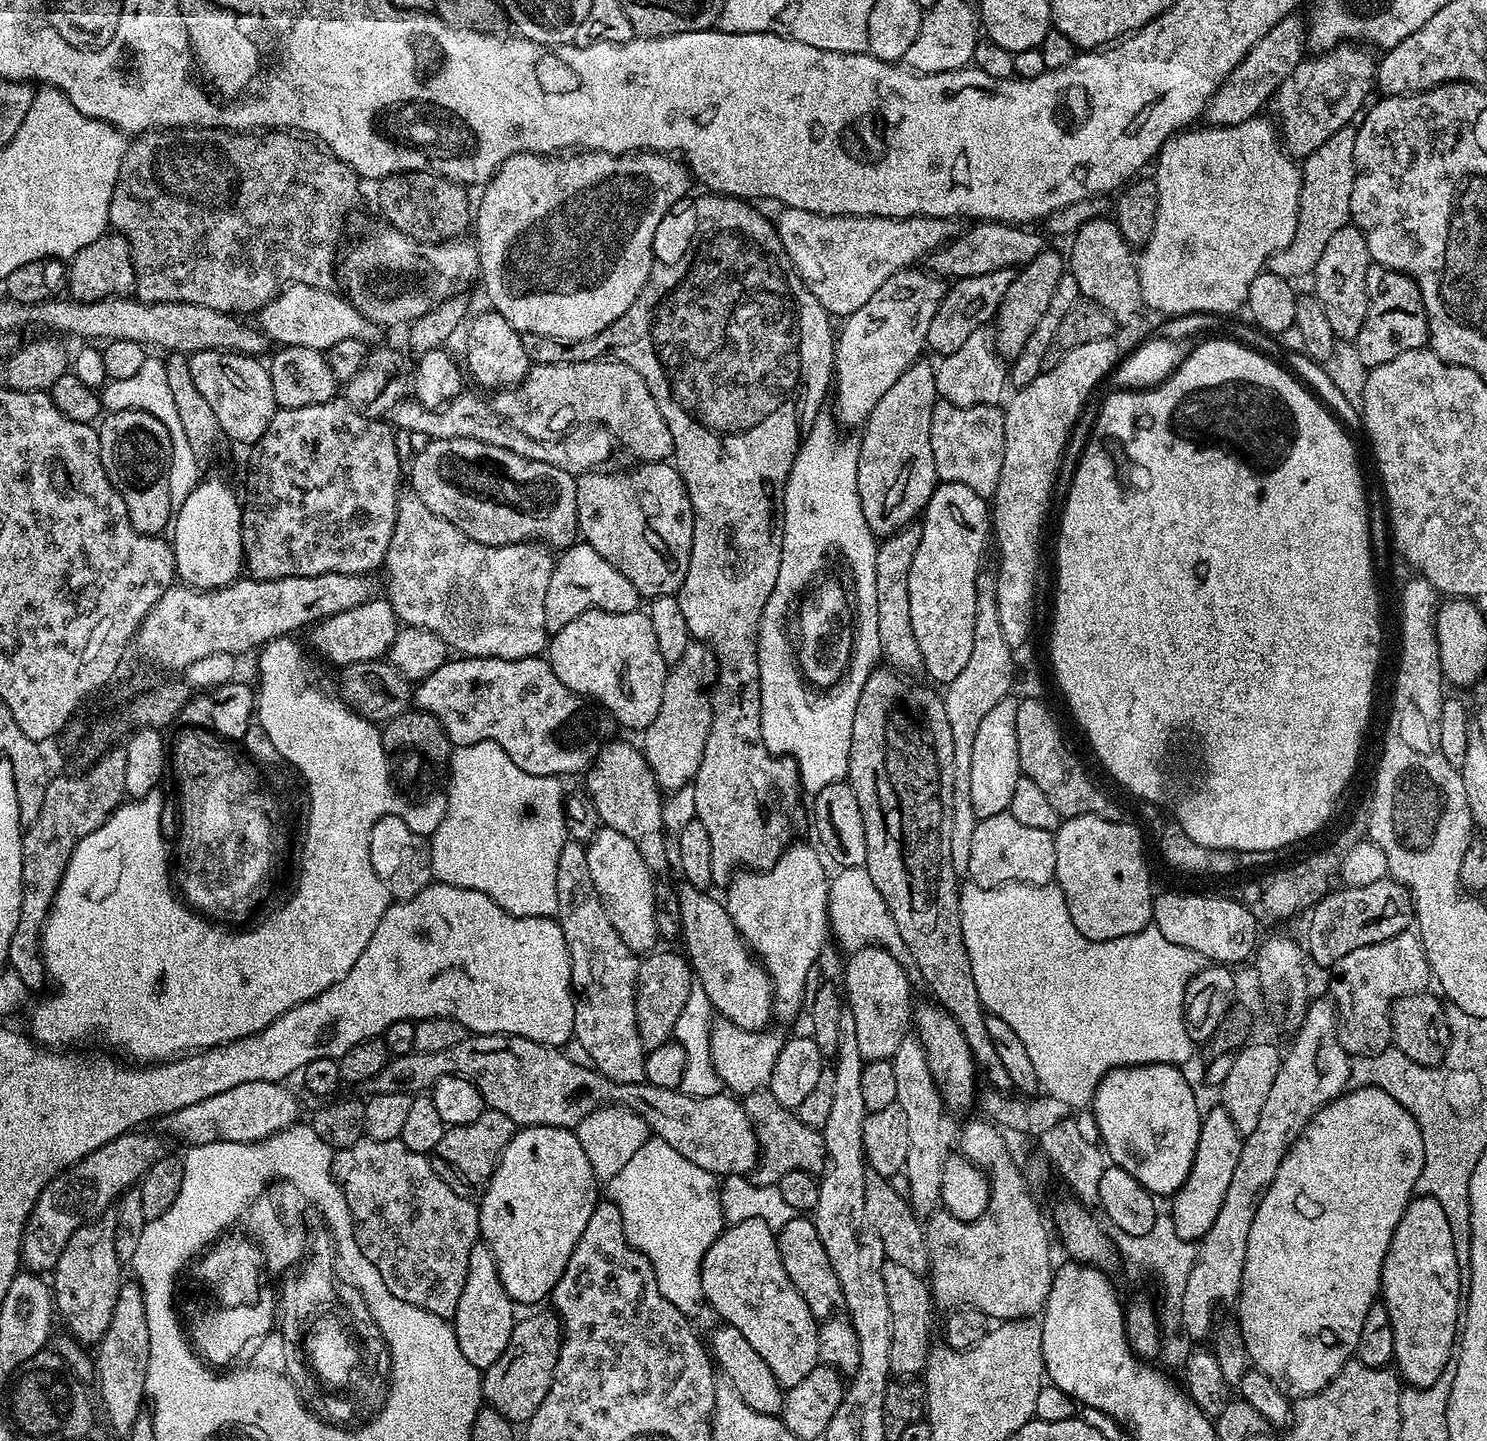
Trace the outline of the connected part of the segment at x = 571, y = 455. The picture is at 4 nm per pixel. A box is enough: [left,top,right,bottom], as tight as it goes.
[387,390,601,476]

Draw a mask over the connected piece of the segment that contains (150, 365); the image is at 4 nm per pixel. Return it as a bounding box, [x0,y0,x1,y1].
[100,358,202,510]

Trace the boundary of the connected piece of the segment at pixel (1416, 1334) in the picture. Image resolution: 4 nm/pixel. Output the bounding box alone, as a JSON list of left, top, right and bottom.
[1380,1194,1462,1388]

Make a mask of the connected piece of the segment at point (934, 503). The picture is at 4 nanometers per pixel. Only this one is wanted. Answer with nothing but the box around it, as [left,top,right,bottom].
[910,483,990,686]

